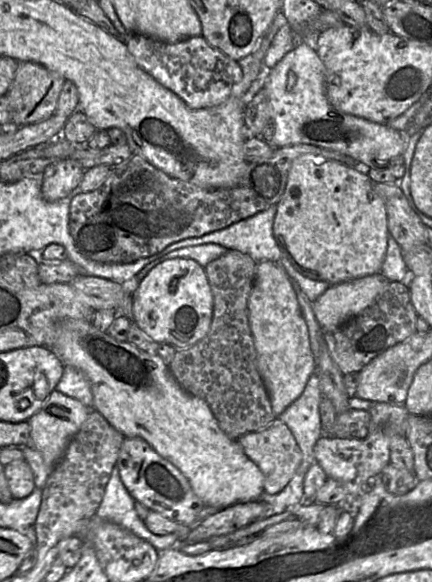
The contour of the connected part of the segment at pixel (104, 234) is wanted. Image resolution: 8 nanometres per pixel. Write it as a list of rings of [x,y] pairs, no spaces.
[[[296,144],[275,148],[269,158],[247,162],[246,172],[233,187],[208,189],[170,177],[139,155],[133,155],[125,163],[112,167],[105,182],[97,189],[79,193],[72,198],[69,214],[69,231],[76,249],[86,258],[99,263],[132,263],[155,255],[168,245],[186,238],[200,237],[221,230],[277,204],[288,180],[290,167],[295,159],[311,154],[354,166],[353,158],[329,149],[308,144]]]

